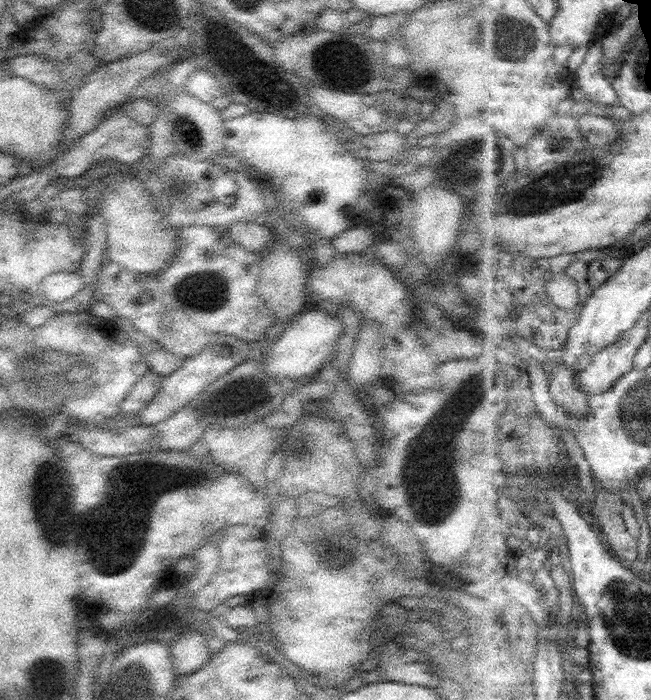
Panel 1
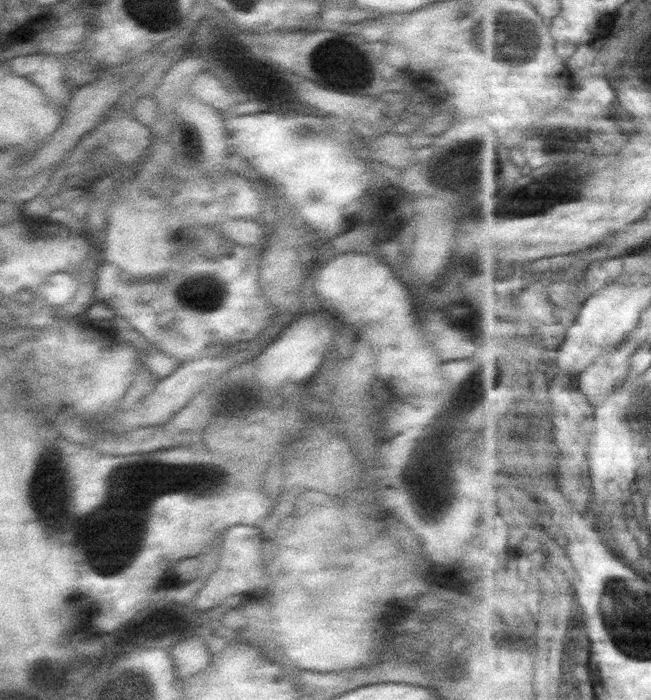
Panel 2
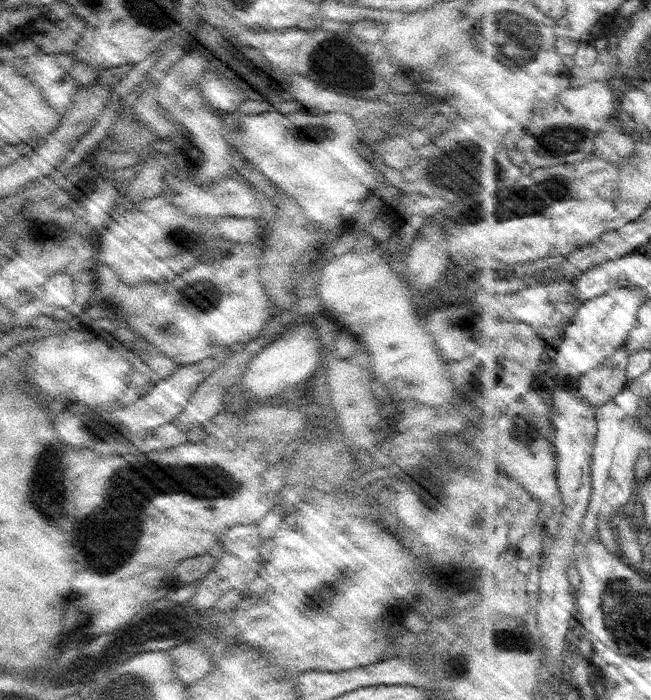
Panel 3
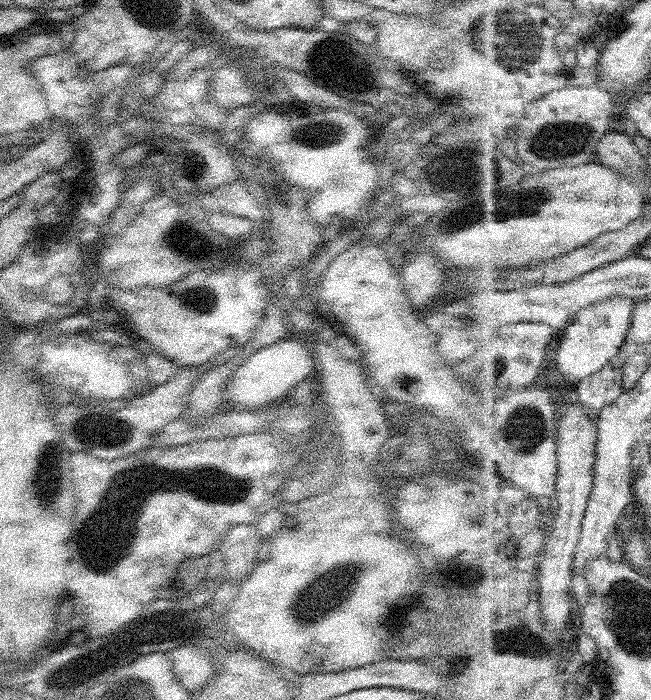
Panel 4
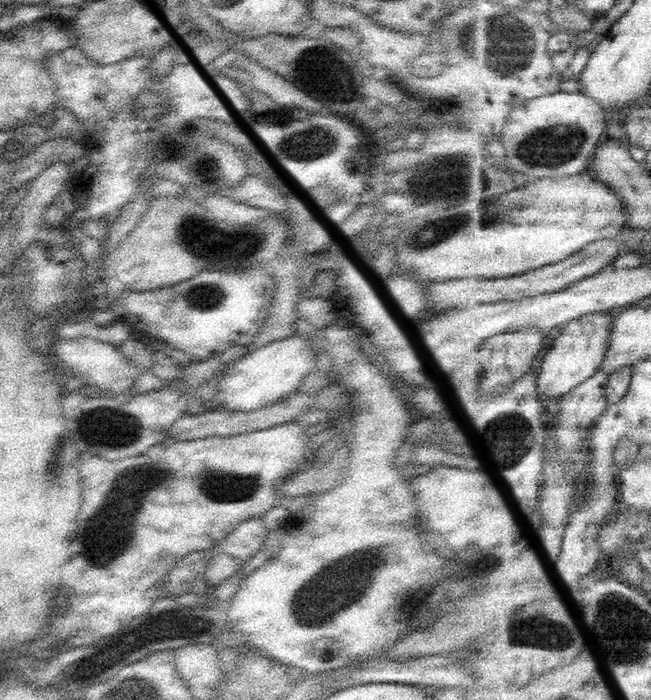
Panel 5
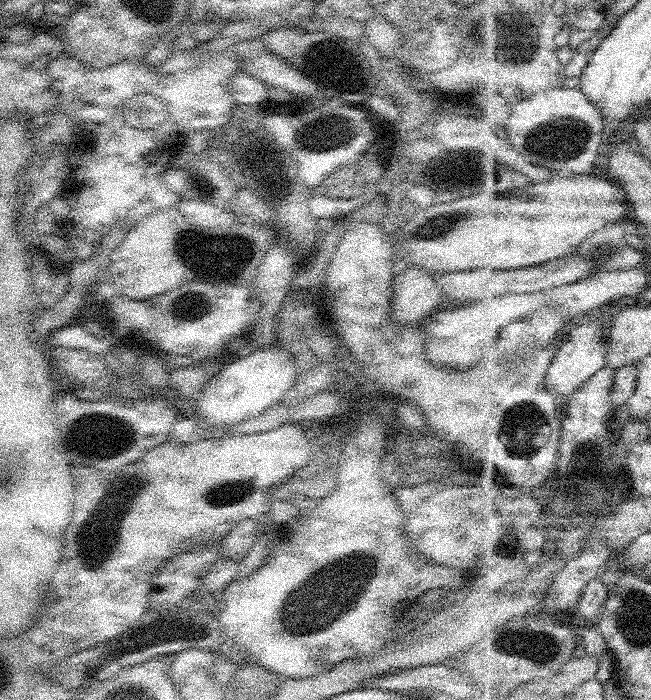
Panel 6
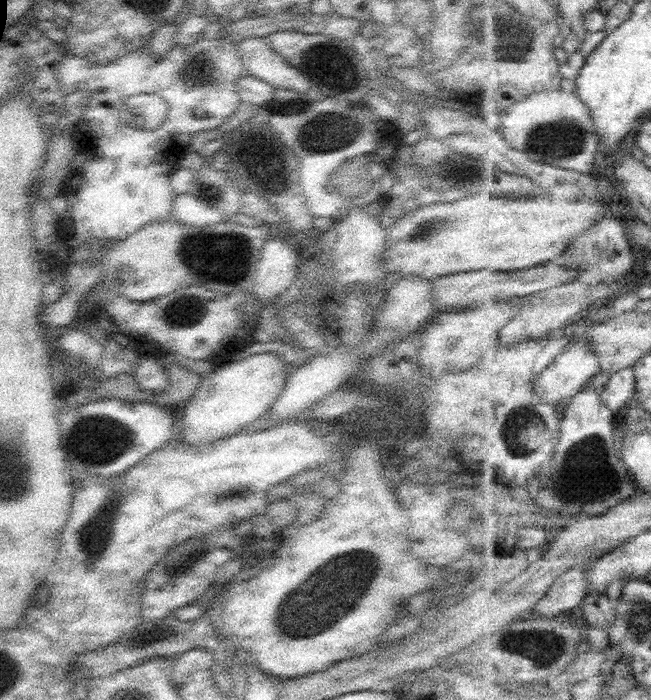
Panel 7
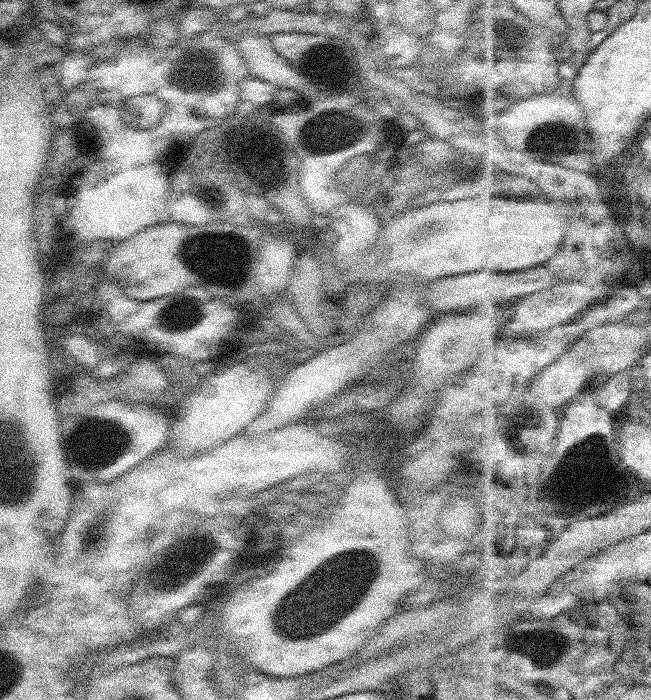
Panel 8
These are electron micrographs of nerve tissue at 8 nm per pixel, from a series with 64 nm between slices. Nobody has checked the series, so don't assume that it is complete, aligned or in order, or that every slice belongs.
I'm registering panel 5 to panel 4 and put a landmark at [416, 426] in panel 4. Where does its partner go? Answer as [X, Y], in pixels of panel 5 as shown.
[438, 411]

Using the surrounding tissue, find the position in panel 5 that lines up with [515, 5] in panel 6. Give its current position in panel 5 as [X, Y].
[508, 10]

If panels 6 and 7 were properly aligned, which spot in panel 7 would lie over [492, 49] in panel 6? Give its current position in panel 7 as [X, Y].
[492, 49]

